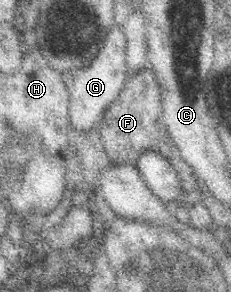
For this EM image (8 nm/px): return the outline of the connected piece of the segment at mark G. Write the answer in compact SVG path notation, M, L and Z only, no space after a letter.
M114 26L107 32L103 46L99 48L97 54L91 59L87 66L84 66L73 80L73 90L71 90L71 102L69 102L69 116L73 126L87 130L91 126L95 126L103 112L107 110L107 106L117 98L117 94L121 92L125 80L127 80L125 70L125 39L123 37L122 26Z

